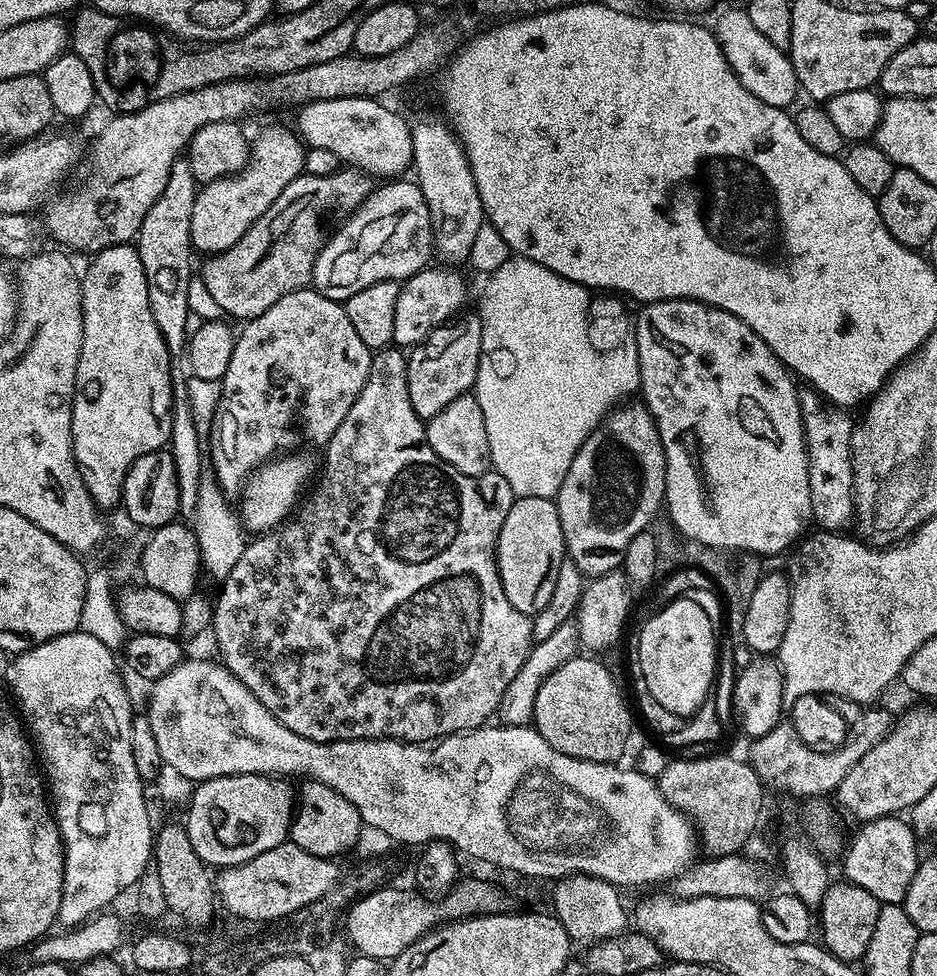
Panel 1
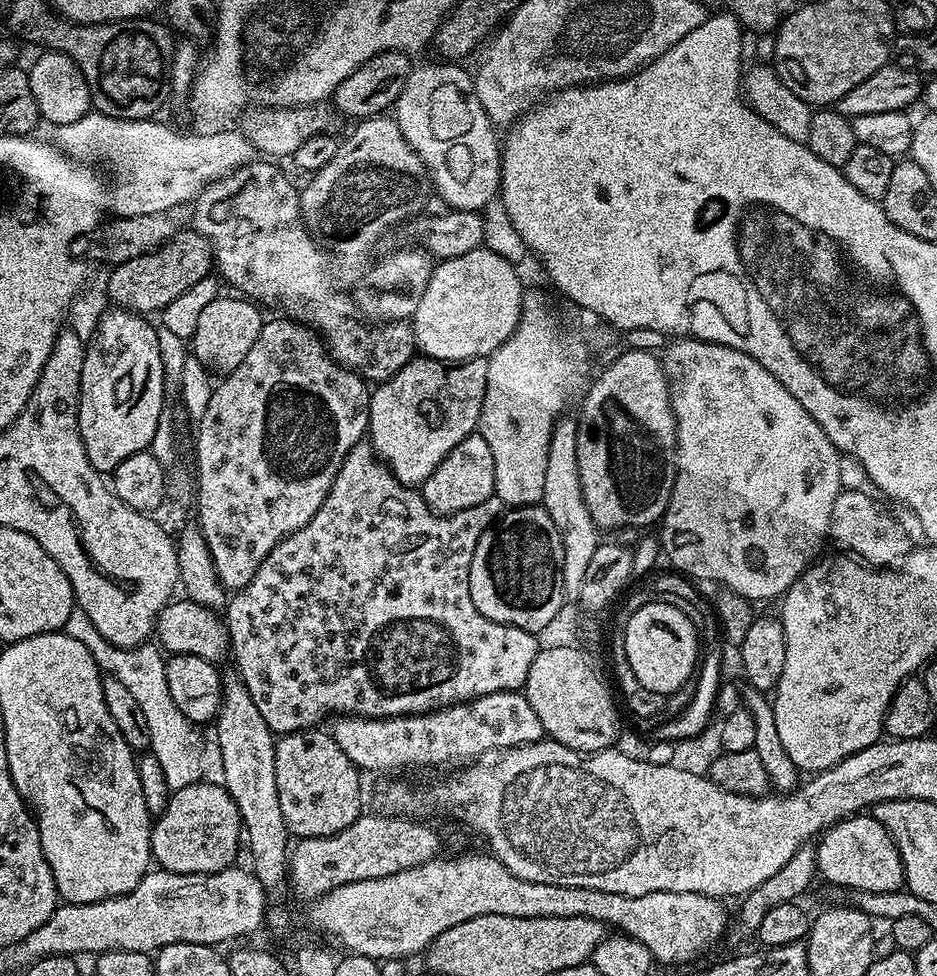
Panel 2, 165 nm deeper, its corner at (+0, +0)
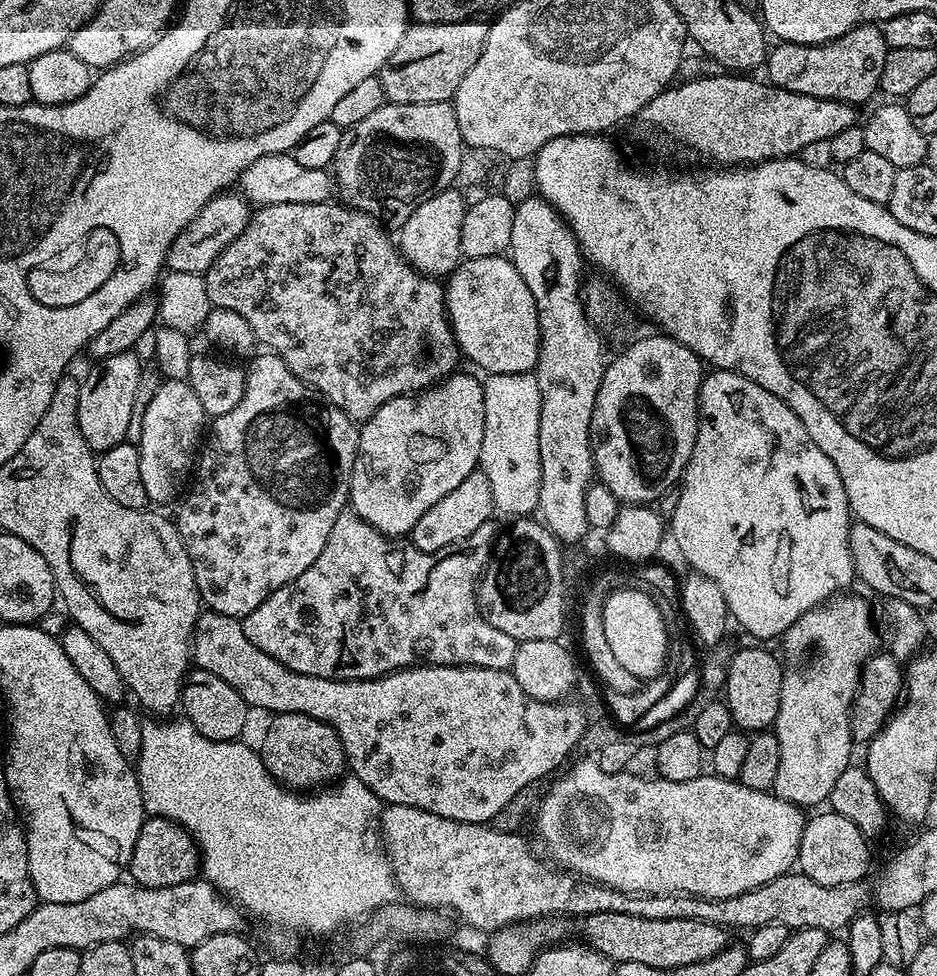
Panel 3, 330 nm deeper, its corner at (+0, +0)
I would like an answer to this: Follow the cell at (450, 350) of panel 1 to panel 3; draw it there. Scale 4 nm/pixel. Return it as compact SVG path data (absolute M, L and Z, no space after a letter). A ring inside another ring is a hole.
M457 370L423 392L390 398L390 402L378 406L372 417L359 425L358 431L360 441L354 458L352 489L348 492L351 511L386 537L407 537L434 502L442 502L450 490L477 471L484 433L484 385Z

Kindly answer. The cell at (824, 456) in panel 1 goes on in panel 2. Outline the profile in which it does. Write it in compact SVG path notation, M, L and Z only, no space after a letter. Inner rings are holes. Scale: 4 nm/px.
M840 491L838 498L834 498L834 510L830 510L828 535L831 543L836 543L841 553L851 554L873 568L899 565L913 551L914 544L908 541L907 530L879 504L881 501L875 495L872 496L864 492Z

